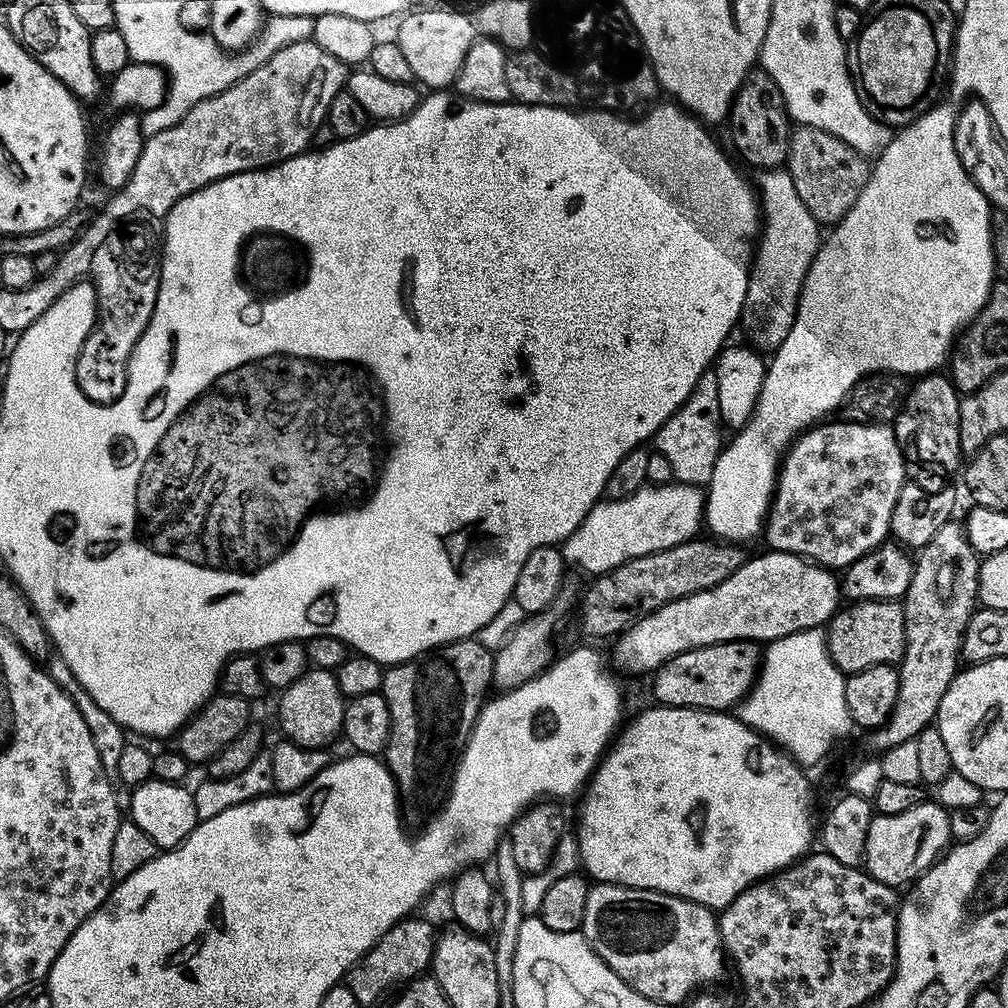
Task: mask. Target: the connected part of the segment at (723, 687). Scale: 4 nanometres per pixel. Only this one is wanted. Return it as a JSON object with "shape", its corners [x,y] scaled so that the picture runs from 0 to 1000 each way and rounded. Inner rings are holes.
{"shape":[[[729,635],[716,637],[708,641],[696,641],[684,647],[665,653],[657,662],[651,664],[647,675],[647,690],[652,699],[661,702],[701,702],[703,706],[722,706],[729,703],[734,695],[745,687],[750,680],[750,672],[754,670],[756,643],[748,635]]]}

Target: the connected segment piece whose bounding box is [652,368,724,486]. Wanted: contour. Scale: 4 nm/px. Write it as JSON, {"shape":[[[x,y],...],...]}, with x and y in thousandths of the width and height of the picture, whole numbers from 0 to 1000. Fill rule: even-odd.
{"shape":[[[705,365],[696,371],[685,395],[658,420],[647,438],[650,445],[664,455],[668,475],[672,479],[698,482],[707,472],[707,462],[717,444],[716,429],[718,422],[714,413],[712,382]]]}

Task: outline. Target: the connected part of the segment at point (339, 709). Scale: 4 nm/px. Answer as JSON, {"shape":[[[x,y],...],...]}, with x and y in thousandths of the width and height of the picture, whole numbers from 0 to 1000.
{"shape":[[[307,662],[305,667],[286,683],[281,684],[278,694],[278,722],[285,733],[301,742],[325,742],[341,720],[343,692],[335,685],[332,667]]]}

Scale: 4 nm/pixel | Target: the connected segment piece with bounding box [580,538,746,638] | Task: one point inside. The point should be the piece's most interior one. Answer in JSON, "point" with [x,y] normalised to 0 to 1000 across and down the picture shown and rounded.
{"point":[612,594]}

